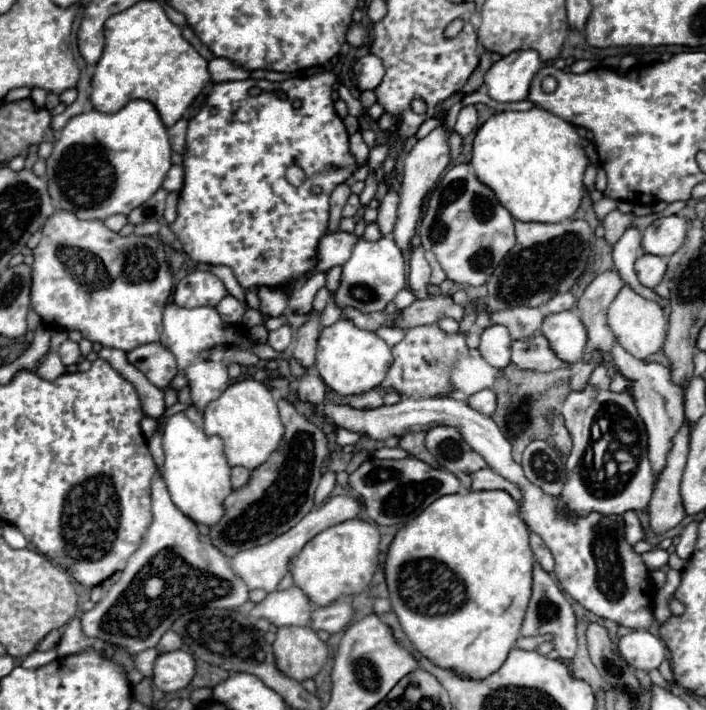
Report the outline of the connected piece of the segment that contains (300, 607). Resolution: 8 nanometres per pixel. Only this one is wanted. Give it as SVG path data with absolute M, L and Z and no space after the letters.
M293 586L267 594L267 598L251 610L251 616L265 618L275 626L307 626L313 608L309 598Z

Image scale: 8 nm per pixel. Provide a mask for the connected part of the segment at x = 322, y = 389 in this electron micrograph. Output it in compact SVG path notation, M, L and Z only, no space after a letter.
M307 372L305 376L301 376L297 392L299 392L301 400L313 402L313 404L323 404L325 396L327 396L327 384L323 382L323 378L319 374Z

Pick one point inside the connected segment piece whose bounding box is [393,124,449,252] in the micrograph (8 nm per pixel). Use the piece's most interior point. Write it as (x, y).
(429, 158)

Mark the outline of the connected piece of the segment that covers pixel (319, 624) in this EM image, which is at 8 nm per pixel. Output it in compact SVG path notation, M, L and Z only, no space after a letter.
M333 602L325 608L315 608L311 614L311 628L313 630L325 630L329 634L341 632L349 620L351 620L353 608L349 602Z

